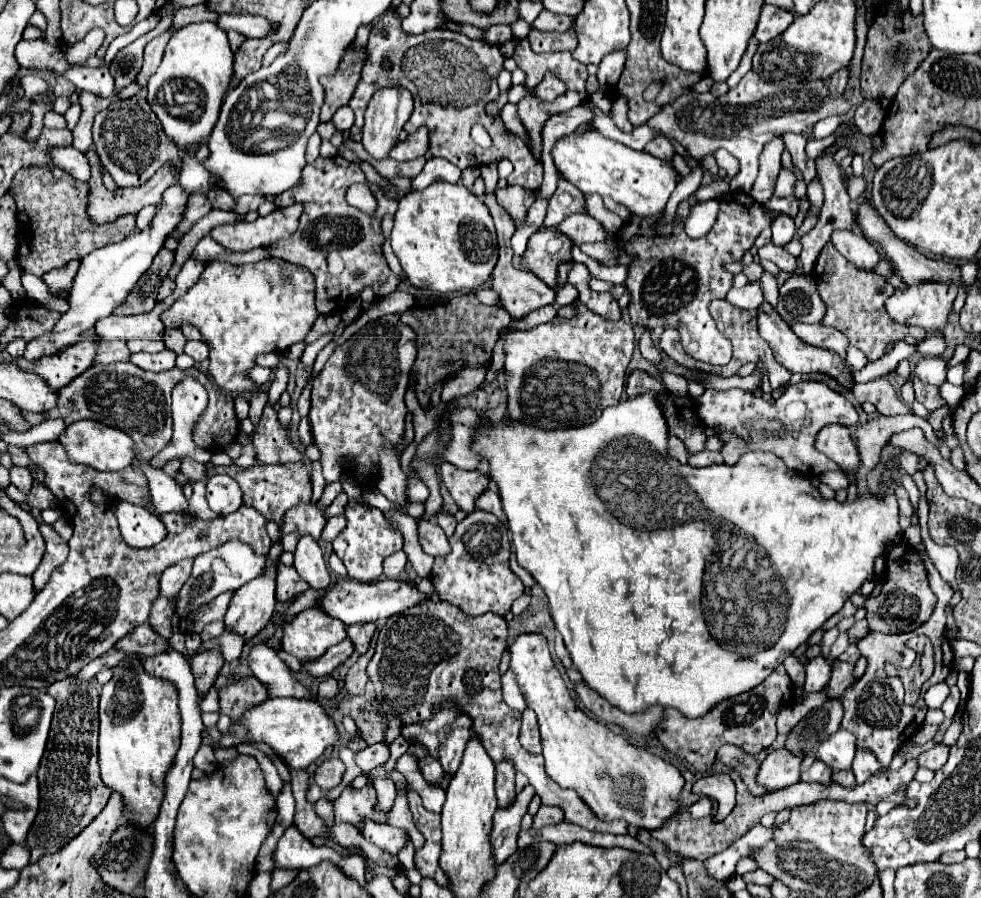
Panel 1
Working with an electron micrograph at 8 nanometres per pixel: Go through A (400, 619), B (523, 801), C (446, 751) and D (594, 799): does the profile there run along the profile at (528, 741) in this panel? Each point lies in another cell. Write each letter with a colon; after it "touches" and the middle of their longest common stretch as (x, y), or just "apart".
A: touches (520, 742)
B: apart
C: apart
D: touches (537, 726)

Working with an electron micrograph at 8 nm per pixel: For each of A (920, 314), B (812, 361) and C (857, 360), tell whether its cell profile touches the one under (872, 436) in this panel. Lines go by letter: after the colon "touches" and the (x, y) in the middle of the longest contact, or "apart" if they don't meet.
A: apart
B: apart
C: apart

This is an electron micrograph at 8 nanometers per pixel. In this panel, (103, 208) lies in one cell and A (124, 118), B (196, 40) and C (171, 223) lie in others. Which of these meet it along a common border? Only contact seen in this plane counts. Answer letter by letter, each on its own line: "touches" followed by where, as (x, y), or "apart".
A: touches (151, 175)
B: touches (178, 172)
C: touches (163, 191)

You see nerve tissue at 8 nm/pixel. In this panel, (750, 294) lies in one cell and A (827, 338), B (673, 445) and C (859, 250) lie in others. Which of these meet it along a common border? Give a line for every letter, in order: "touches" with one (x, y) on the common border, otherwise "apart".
A: apart
B: apart
C: apart

